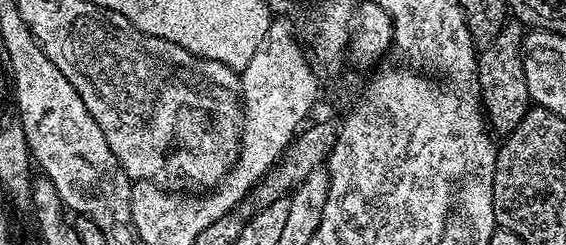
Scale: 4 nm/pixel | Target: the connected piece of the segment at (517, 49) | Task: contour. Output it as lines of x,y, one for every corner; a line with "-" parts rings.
509,20
494,38
494,42
480,51
477,60
477,85
487,122
501,136
508,136
531,108
527,80
523,72
523,47
527,30
520,21

